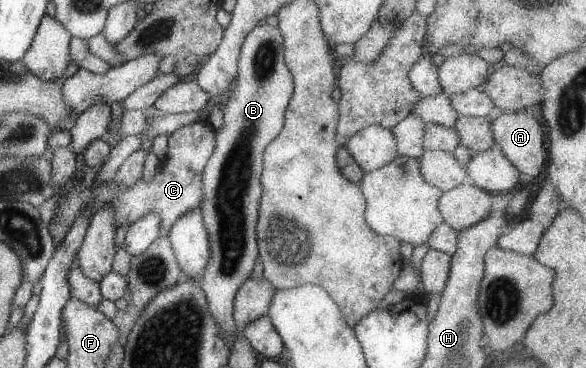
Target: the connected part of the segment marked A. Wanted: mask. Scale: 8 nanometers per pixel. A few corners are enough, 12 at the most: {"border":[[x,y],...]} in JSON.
{"border":[[504,112],[490,125],[502,155],[527,177],[548,152],[540,118]]}

